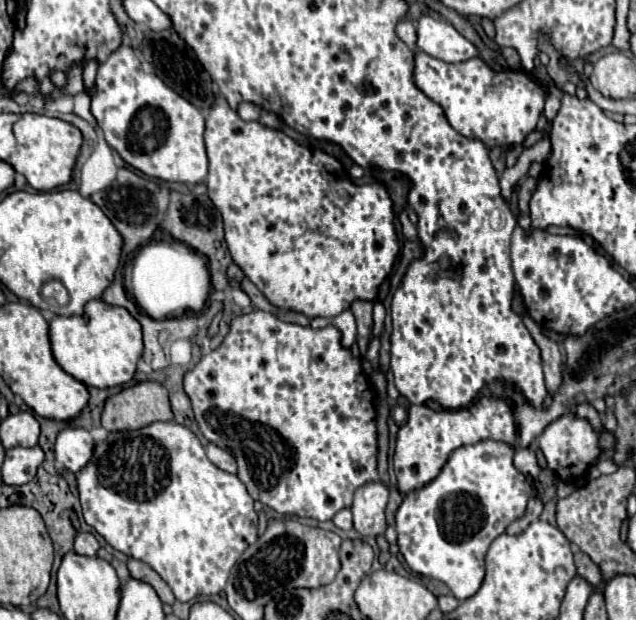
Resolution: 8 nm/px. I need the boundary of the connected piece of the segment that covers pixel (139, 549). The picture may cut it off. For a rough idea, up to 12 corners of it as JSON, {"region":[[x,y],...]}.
{"region":[[177,422],[111,432],[85,522],[175,598],[257,540],[245,484]]}

